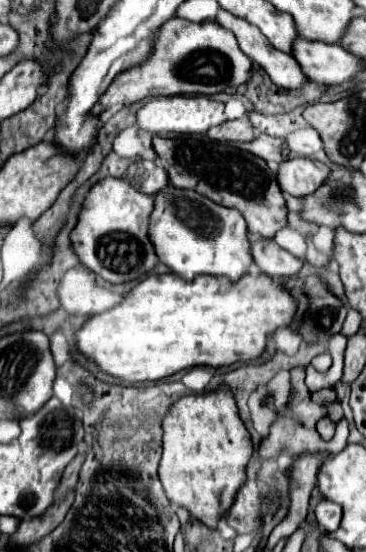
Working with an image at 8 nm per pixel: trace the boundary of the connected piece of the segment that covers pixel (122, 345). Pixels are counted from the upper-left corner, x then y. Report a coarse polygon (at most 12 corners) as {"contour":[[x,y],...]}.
{"contour":[[148,275],[76,331],[120,381],[256,359],[296,305],[268,275]]}

